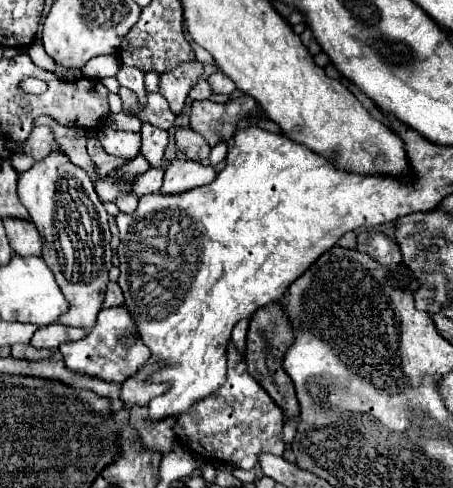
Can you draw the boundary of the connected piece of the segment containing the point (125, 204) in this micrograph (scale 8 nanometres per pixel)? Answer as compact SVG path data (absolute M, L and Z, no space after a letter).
M135 193L119 195L119 197L115 199L115 205L117 205L119 211L123 211L123 213L133 213L133 209L137 209L137 195L135 195Z

